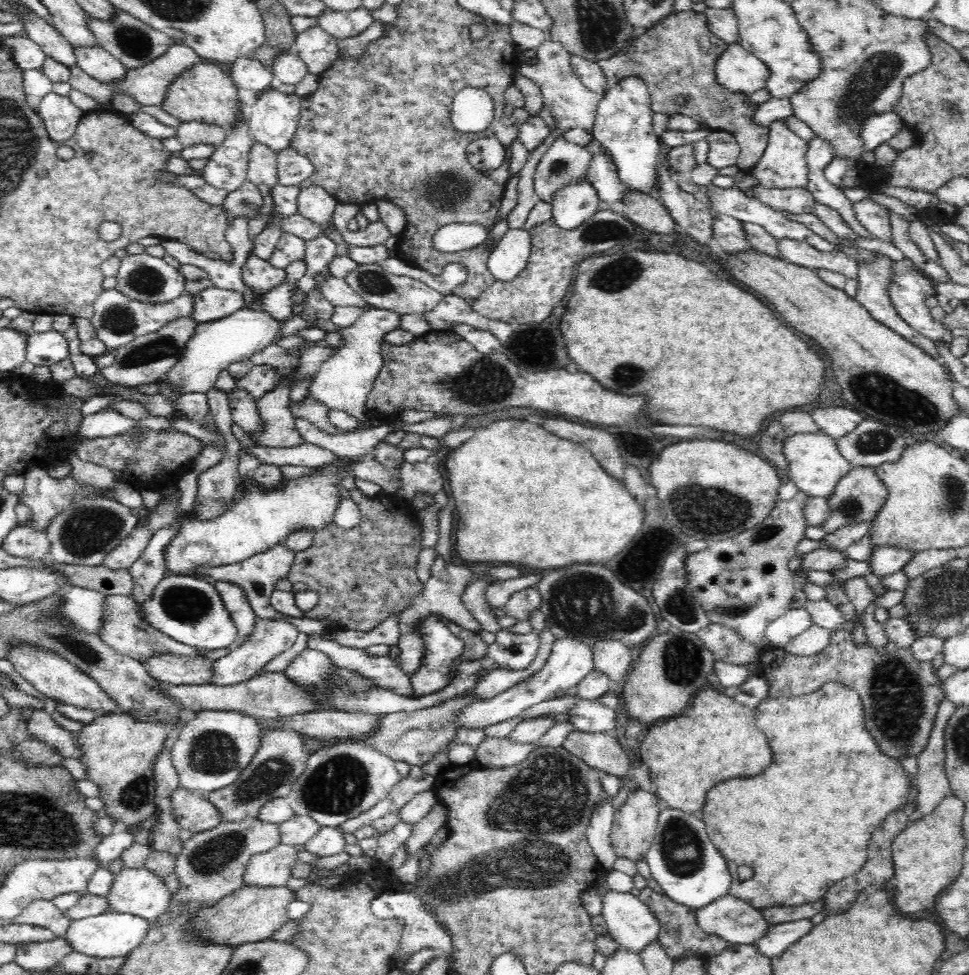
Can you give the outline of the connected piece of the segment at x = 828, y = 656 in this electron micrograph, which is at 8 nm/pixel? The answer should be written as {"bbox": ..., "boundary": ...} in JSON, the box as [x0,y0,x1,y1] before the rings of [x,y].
{"bbox":[755,628,945,762],"boundary":[[[836,628],[831,632],[828,646],[814,656],[796,656],[790,651],[776,646],[764,646],[755,662],[756,669],[758,669],[757,674],[766,678],[770,685],[768,696],[778,698],[810,694],[810,692],[820,689],[828,681],[844,683],[858,691],[864,716],[866,716],[866,726],[868,726],[870,734],[874,734],[874,738],[884,754],[890,754],[898,762],[908,755],[918,756],[927,745],[938,707],[945,699],[943,681],[936,675],[936,668],[932,667],[931,661],[916,660],[909,647],[900,648],[891,640],[888,640],[888,643],[882,648],[872,647],[868,641],[866,644],[856,644],[852,642],[851,634],[852,628]]]}

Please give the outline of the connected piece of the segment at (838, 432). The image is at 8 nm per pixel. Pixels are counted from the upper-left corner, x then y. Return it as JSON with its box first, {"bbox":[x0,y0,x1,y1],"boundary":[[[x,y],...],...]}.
{"bbox":[811,408,864,440],"boundary":[[[820,408],[812,410],[811,417],[817,422],[821,432],[836,440],[853,431],[864,420],[861,412],[854,408]]]}

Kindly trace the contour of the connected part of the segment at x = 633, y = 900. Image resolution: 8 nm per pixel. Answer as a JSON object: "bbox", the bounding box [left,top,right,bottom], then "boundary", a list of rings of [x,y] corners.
{"bbox":[602,889,659,954],"boundary":[[[609,889],[602,894],[602,906],[608,934],[620,948],[640,954],[650,942],[658,940],[659,922],[639,896]]]}

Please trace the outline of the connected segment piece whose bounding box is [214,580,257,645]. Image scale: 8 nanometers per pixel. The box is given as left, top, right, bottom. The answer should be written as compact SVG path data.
M217 580L214 584L222 601L229 611L232 620L238 627L236 645L241 644L254 628L254 619L257 617L246 599L246 593L242 591L242 585L232 581Z

